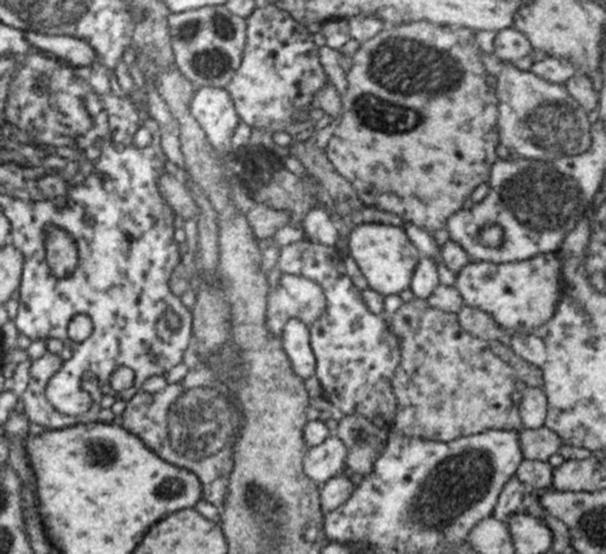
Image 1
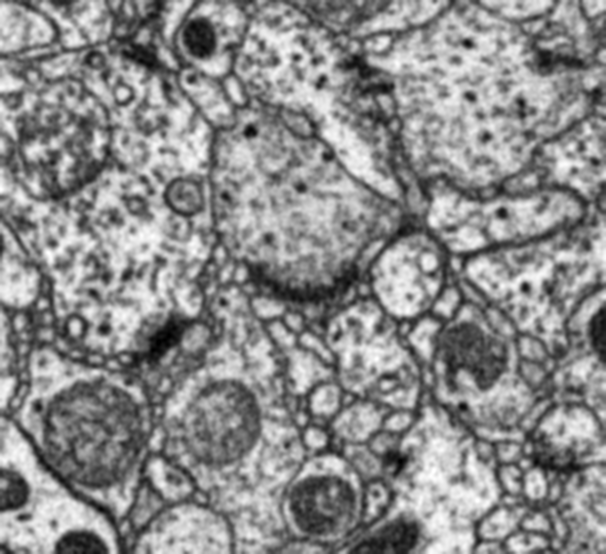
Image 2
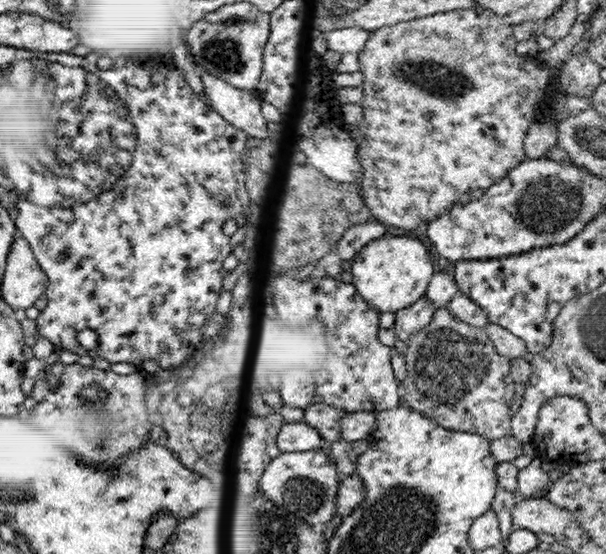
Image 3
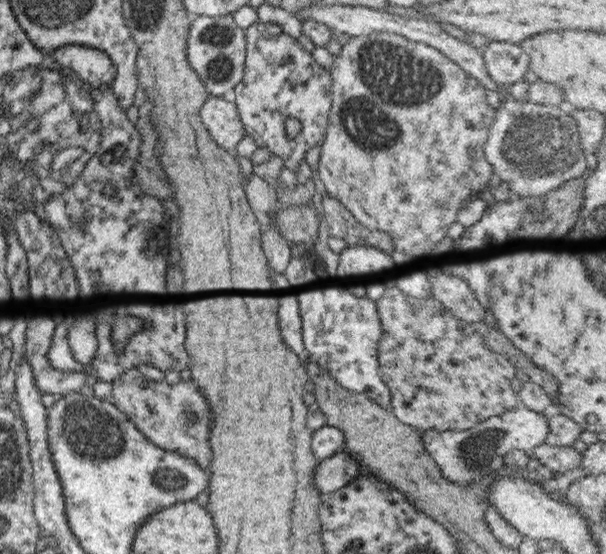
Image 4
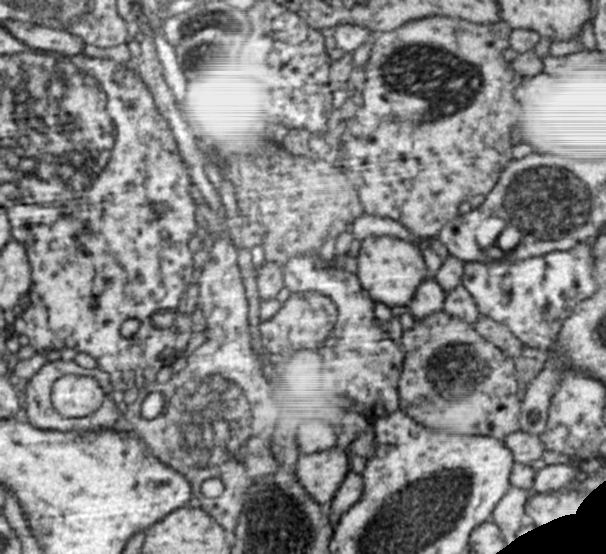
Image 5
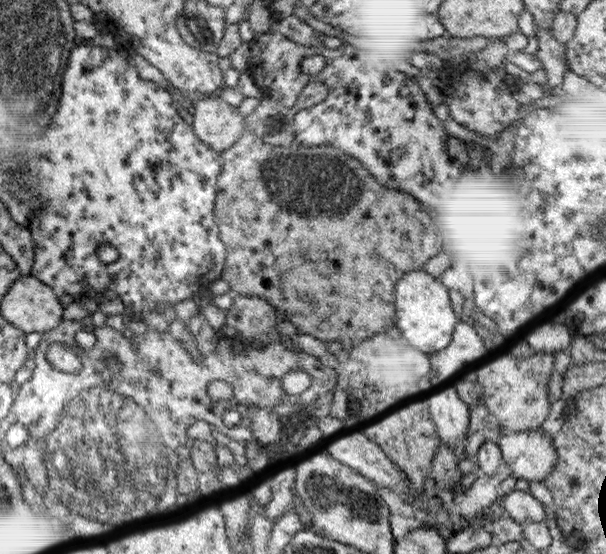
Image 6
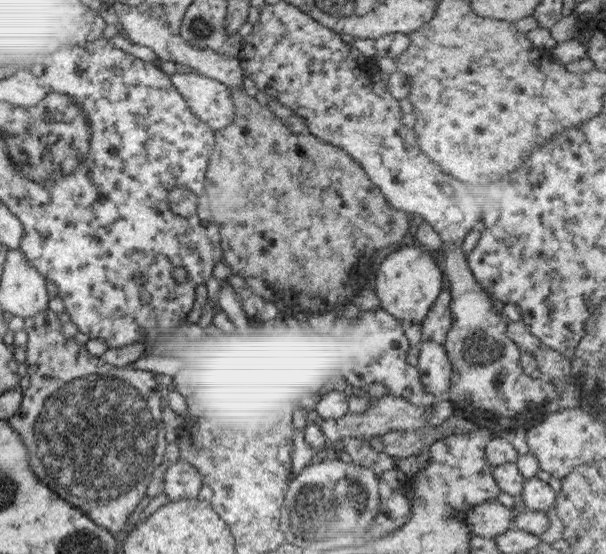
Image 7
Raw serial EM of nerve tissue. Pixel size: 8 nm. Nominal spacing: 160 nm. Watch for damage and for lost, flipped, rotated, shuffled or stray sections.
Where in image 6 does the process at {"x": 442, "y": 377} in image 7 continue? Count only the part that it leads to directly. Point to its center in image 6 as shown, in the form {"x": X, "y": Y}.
{"x": 451, "y": 418}

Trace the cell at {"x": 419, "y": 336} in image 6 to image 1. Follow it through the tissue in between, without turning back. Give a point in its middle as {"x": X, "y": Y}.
{"x": 382, "y": 253}

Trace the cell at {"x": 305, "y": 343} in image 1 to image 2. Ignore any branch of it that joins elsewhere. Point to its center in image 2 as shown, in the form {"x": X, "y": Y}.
{"x": 324, "y": 400}

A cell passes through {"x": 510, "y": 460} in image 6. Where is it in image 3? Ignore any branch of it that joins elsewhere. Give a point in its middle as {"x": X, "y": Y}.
{"x": 563, "y": 435}

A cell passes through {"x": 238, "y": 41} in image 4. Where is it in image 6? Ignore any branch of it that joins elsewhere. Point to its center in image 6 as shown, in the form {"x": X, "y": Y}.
{"x": 200, "y": 24}

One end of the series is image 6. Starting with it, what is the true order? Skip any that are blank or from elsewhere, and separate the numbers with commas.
6, 7, 2, 3, 5, 1, 4

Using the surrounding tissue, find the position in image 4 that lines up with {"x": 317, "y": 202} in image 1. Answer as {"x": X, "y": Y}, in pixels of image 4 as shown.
{"x": 313, "y": 225}

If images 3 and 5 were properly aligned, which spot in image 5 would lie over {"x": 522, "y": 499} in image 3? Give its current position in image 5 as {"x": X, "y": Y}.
{"x": 531, "y": 500}

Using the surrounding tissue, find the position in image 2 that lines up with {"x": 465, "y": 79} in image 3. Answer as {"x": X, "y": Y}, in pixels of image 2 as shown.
{"x": 473, "y": 80}

